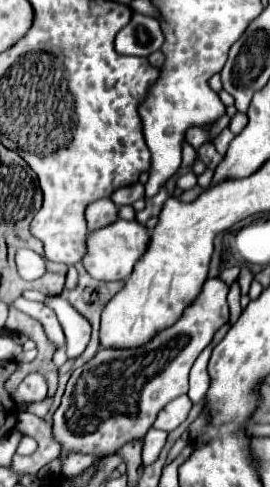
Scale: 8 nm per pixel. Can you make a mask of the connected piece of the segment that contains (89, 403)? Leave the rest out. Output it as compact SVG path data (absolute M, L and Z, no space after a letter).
M219 277L207 279L199 301L195 301L191 305L191 309L187 309L187 313L183 313L181 321L177 321L173 325L173 329L165 329L163 333L159 333L159 337L155 337L155 341L149 341L147 345L143 345L139 349L123 349L123 351L99 349L91 361L77 367L71 373L63 401L53 415L53 435L63 445L63 451L75 449L79 453L113 455L127 441L145 437L145 433L155 423L159 411L169 401L181 397L181 395L187 395L189 371L191 371L197 355L211 343L215 331L229 321L227 293L229 293L229 285L223 279L219 279Z

